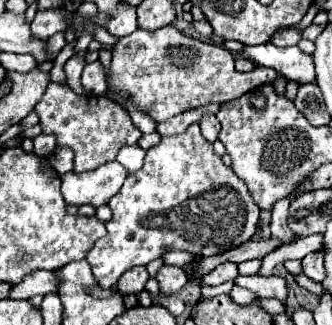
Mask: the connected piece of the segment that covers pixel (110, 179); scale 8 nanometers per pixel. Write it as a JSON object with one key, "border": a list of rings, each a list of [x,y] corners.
{"border":[[[117,161],[104,163],[94,171],[62,175],[62,195],[68,205],[90,203],[94,207],[106,205],[114,191],[119,191],[128,173]]]}

